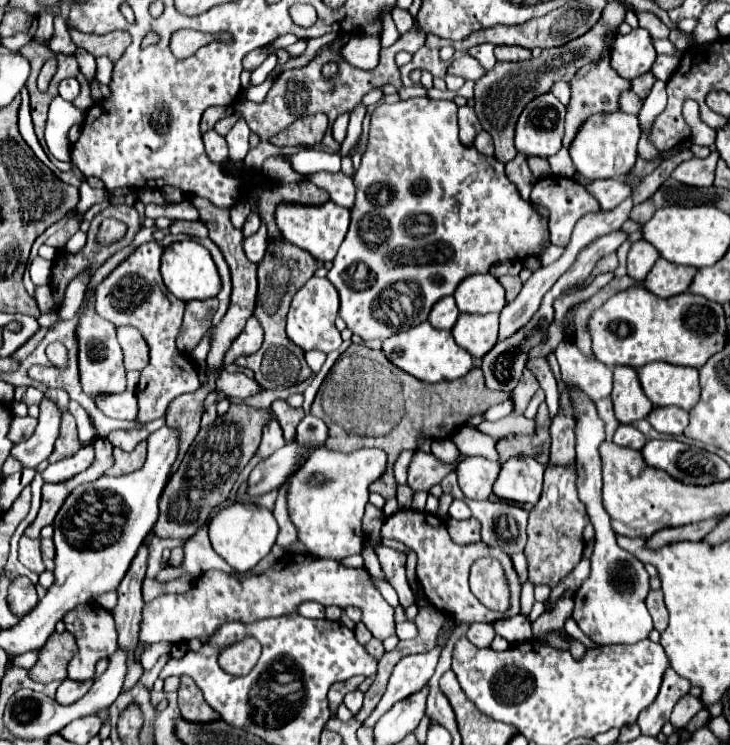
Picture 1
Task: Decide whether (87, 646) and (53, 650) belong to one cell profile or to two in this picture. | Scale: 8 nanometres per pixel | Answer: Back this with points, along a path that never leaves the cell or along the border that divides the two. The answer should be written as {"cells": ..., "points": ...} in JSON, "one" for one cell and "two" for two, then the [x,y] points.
{"cells":"two","points":[[65,632],[71,633],[74,636],[78,646],[78,652],[75,652],[74,657],[72,657],[67,666],[68,678]]}

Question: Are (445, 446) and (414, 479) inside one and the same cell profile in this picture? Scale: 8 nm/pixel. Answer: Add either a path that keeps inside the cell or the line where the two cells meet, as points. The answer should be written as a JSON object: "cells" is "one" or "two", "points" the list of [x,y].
{"cells":"two","points":[[431,452],[431,454],[436,459],[438,459],[439,462],[445,464],[457,464]]}

